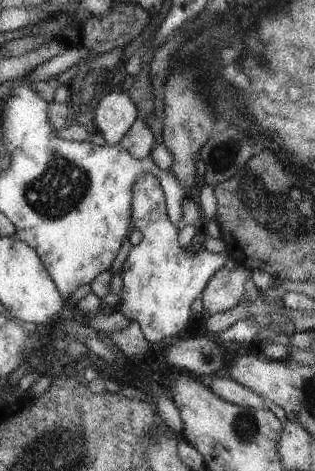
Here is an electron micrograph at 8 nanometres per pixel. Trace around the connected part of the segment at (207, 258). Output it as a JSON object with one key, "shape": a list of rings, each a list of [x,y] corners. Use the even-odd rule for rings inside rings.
{"shape":[[[145,173],[135,179],[131,187],[130,201],[130,228],[141,232],[141,240],[137,244],[131,245],[121,265],[119,273],[121,289],[118,292],[119,298],[114,311],[120,312],[129,322],[133,320],[135,326],[139,326],[143,337],[151,344],[150,346],[159,348],[166,340],[173,340],[186,335],[186,321],[190,317],[189,306],[191,306],[191,302],[198,298],[215,271],[224,266],[229,253],[227,251],[211,253],[206,249],[193,252],[190,247],[182,249],[177,245],[178,230],[174,228],[173,223],[167,220],[164,196],[157,179],[152,174]]]}

